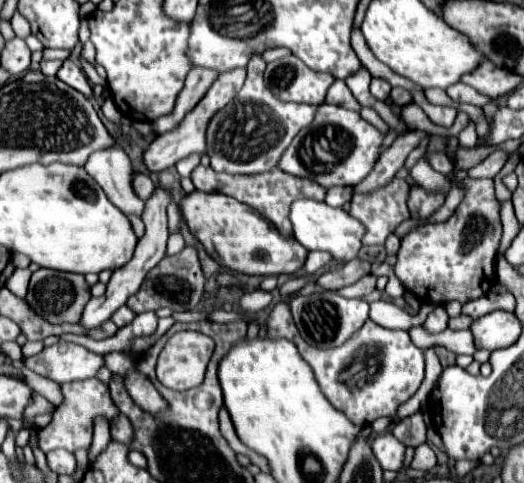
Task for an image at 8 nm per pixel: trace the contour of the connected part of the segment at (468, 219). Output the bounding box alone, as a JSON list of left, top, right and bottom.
[396,176,502,303]

